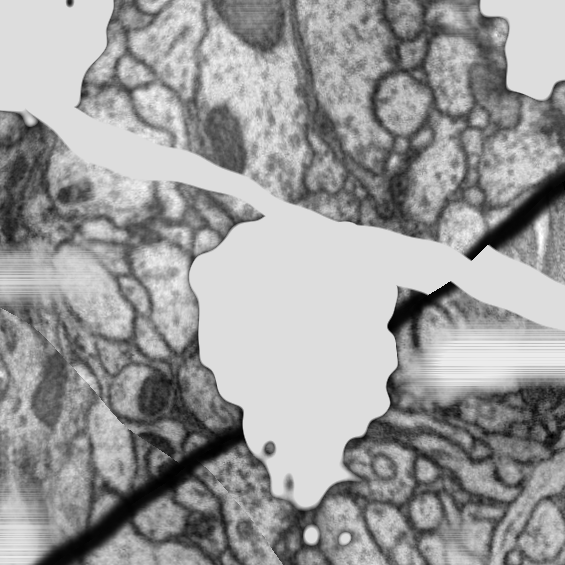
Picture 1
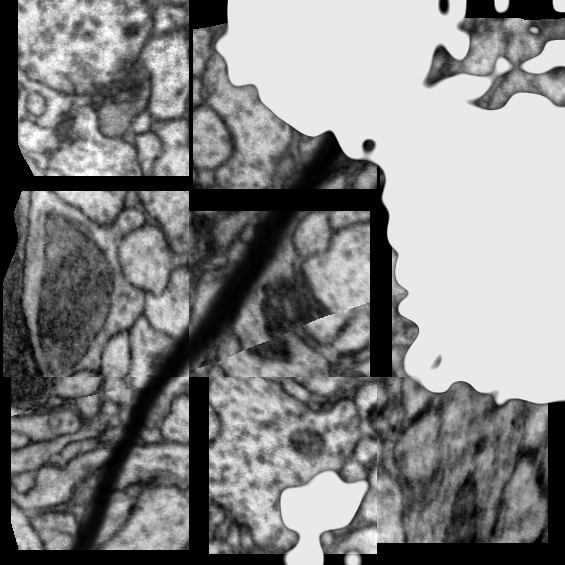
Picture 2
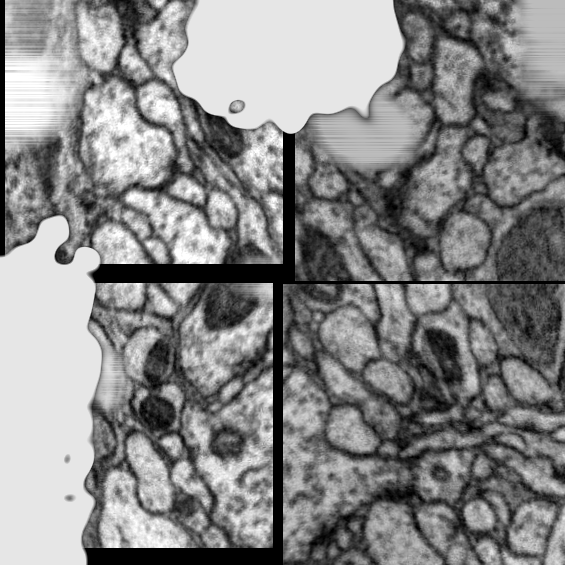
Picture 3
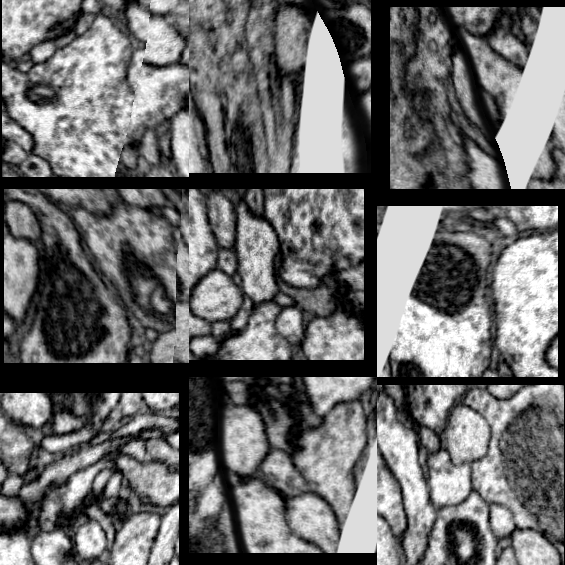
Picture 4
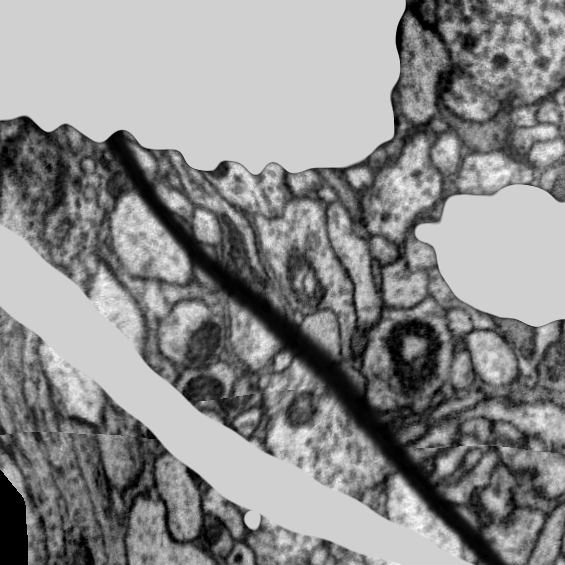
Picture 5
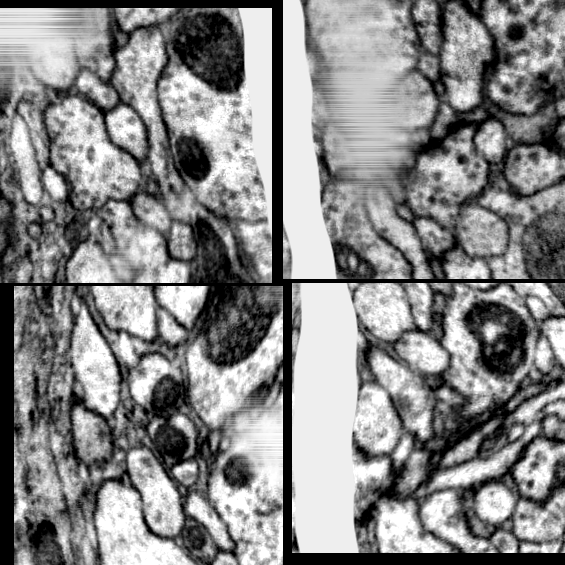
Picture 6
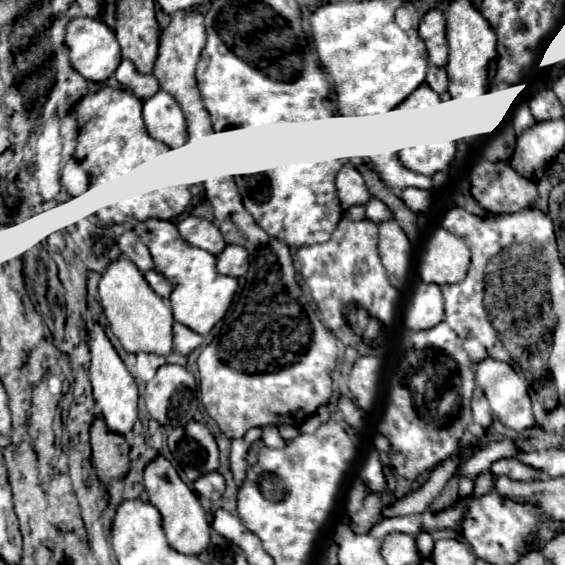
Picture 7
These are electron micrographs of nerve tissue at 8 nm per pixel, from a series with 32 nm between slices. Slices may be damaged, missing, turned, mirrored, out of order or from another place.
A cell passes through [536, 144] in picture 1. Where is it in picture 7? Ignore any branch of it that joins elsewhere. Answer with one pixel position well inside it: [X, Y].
[496, 188]

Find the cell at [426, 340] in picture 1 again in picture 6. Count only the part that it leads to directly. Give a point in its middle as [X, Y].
[540, 311]

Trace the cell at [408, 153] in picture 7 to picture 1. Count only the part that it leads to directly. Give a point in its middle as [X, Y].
[402, 104]

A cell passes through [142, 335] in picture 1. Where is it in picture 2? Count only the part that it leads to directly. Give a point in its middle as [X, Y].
[355, 335]

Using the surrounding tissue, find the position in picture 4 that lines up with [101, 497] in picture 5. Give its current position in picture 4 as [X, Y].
[268, 80]

